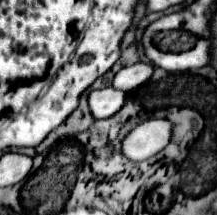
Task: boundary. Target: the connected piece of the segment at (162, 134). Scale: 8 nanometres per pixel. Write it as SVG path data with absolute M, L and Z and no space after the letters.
M145 120L123 138L121 154L131 162L143 162L163 150L169 138L171 124L167 120Z

